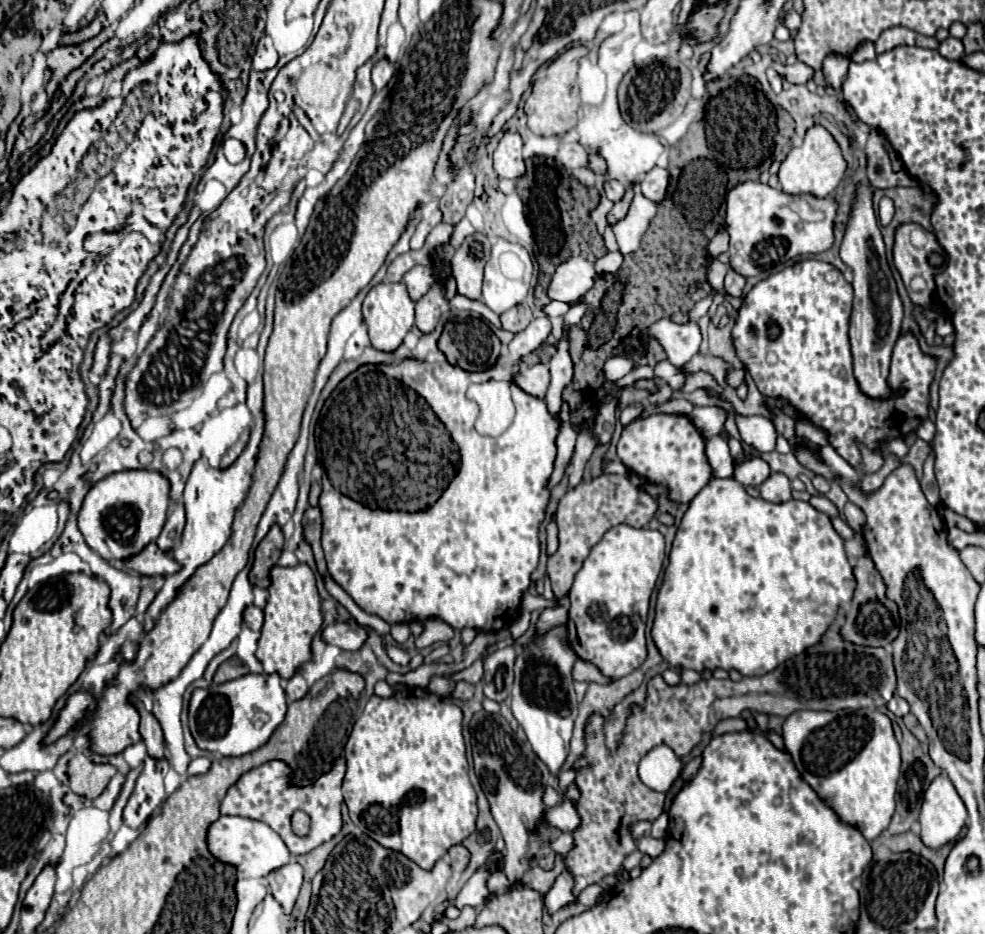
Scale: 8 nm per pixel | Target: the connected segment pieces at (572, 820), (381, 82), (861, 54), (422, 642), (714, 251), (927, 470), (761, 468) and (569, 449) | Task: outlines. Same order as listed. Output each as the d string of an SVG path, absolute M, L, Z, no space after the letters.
M562 801L556 807L550 807L548 811L544 811L544 819L546 825L552 825L560 831L572 833L572 829L576 829L576 825L580 825L580 817L576 817L576 807L572 801Z
M388 59L376 61L374 67L372 67L372 83L374 83L374 89L380 91L382 87L386 87L386 83L392 79L392 75L394 75L394 65Z
M866 41L866 43L862 43L858 49L856 49L856 53L852 55L852 59L854 61L866 61L866 59L872 59L872 57L876 57L876 51L874 51L874 43L872 41Z
M426 619L424 621L424 633L415 640L415 647L422 649L428 647L436 641L448 641L452 637L452 629L448 627L448 623L440 621L440 619Z
M720 229L714 239L710 241L708 245L708 253L712 255L712 259L716 259L720 253L726 253L728 251L728 233L724 229Z
M934 453L928 455L926 463L924 463L924 477L922 477L922 491L928 499L930 505L940 505L940 495L938 495L938 485L936 485L936 477L934 477Z
M746 453L746 461L734 465L734 479L738 483L742 483L744 487L748 487L748 485L758 487L764 481L764 477L768 477L768 473L772 473L770 465L750 453Z
M564 423L560 427L560 433L558 433L558 439L556 439L556 445L558 445L558 457L556 457L556 467L554 467L554 473L552 477L548 479L552 483L552 487L562 479L564 475L564 469L566 465L570 463L572 459L572 453L574 453L574 443L576 443L576 429L572 429L568 423Z

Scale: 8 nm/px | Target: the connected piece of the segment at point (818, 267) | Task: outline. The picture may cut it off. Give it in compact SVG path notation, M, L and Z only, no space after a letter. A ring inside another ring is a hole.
M806 259L796 263L794 267L786 267L780 273L774 273L762 281L758 281L742 299L742 307L738 309L738 319L732 327L732 343L738 359L744 363L746 371L752 375L758 391L768 399L784 399L788 401L798 415L808 419L812 425L820 427L828 435L828 443L836 449L840 457L844 457L852 467L858 467L862 461L860 447L866 445L870 451L878 451L886 439L904 439L916 427L928 419L930 405L930 383L936 371L936 357L922 353L918 339L912 333L900 333L890 363L890 397L888 399L872 399L862 393L854 373L852 373L852 353L848 345L848 323L852 313L852 297L854 289L844 279L844 275L830 263ZM770 325L780 327L780 335L776 339L768 337ZM852 407L854 417L846 421L842 417L844 409Z

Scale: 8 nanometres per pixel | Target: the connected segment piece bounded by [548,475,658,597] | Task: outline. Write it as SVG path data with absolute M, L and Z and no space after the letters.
M600 475L590 483L580 483L576 489L568 491L558 503L558 529L560 529L560 547L548 557L548 577L556 597L568 595L574 575L580 571L584 559L592 547L602 539L602 535L620 523L632 527L646 527L656 511L656 501L634 487L624 475Z

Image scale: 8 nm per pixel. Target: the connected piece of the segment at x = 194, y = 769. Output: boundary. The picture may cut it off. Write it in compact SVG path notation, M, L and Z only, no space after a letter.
M196 757L188 765L188 775L200 775L200 773L206 773L208 769L210 769L210 761L206 757Z

